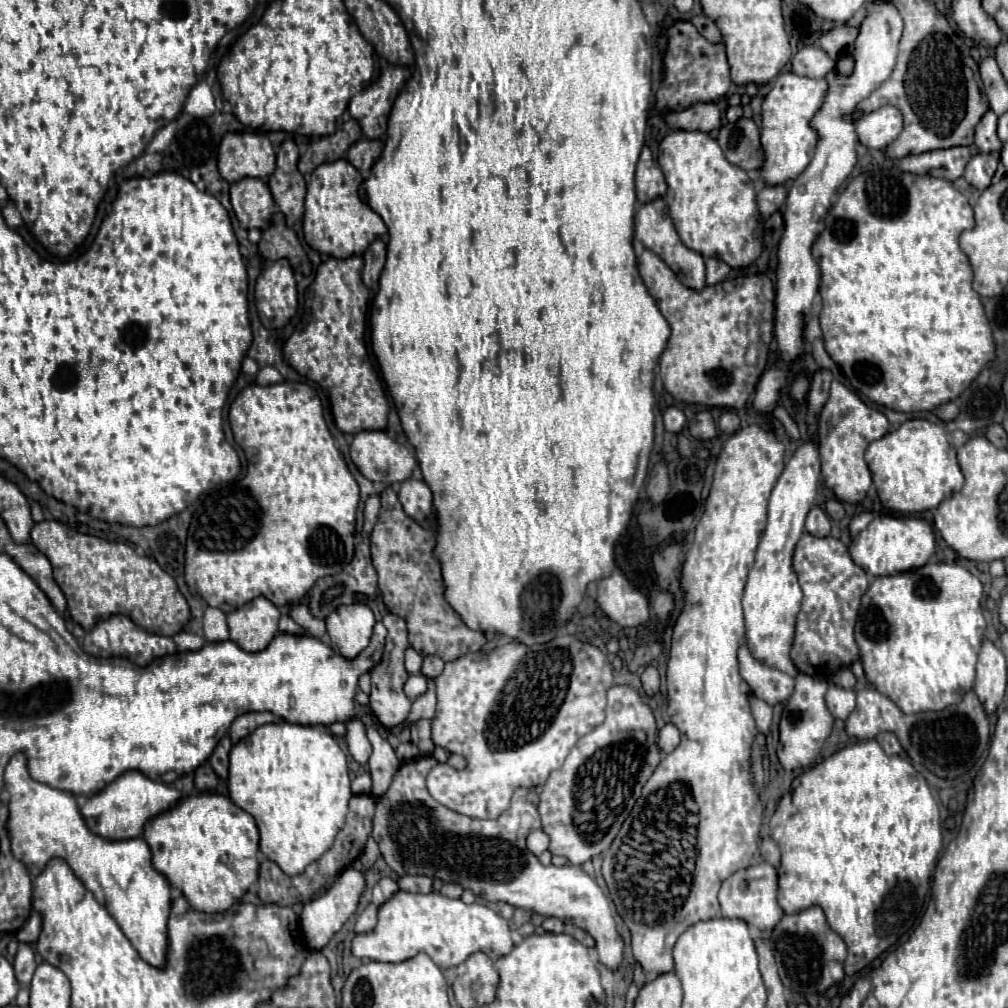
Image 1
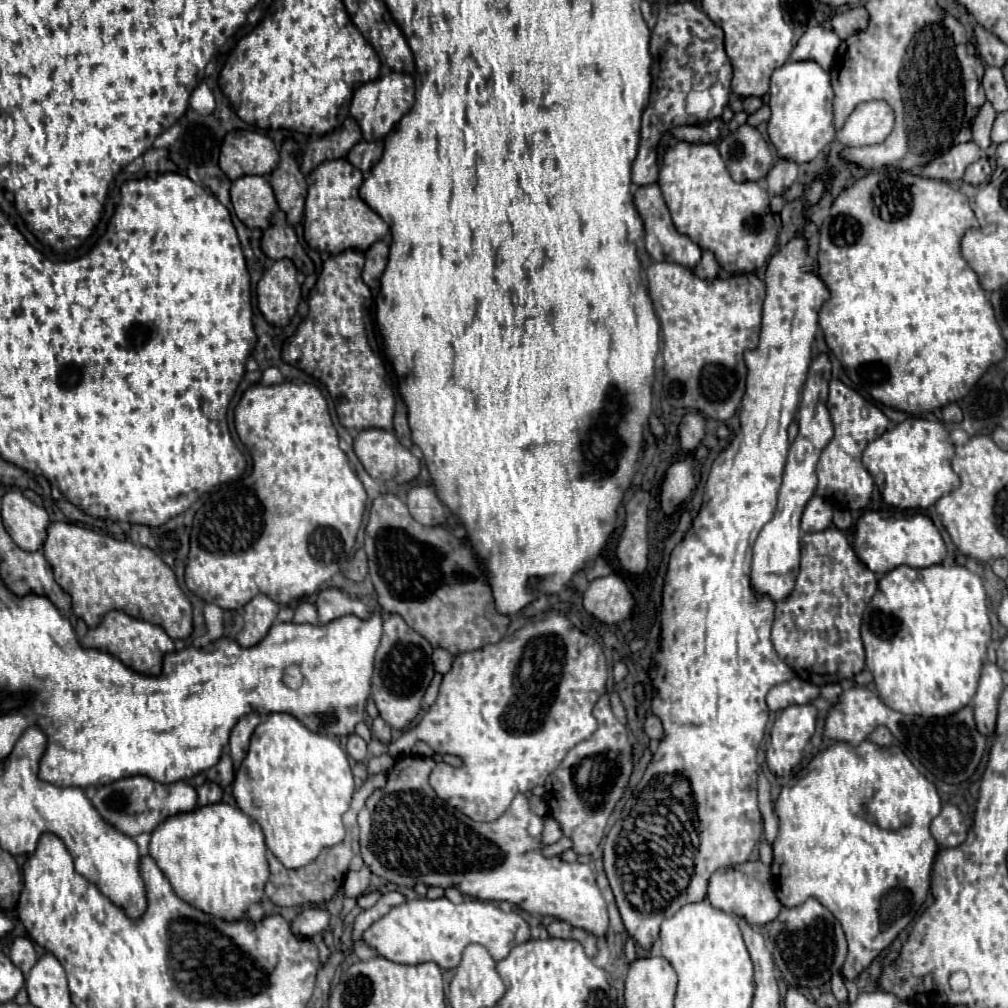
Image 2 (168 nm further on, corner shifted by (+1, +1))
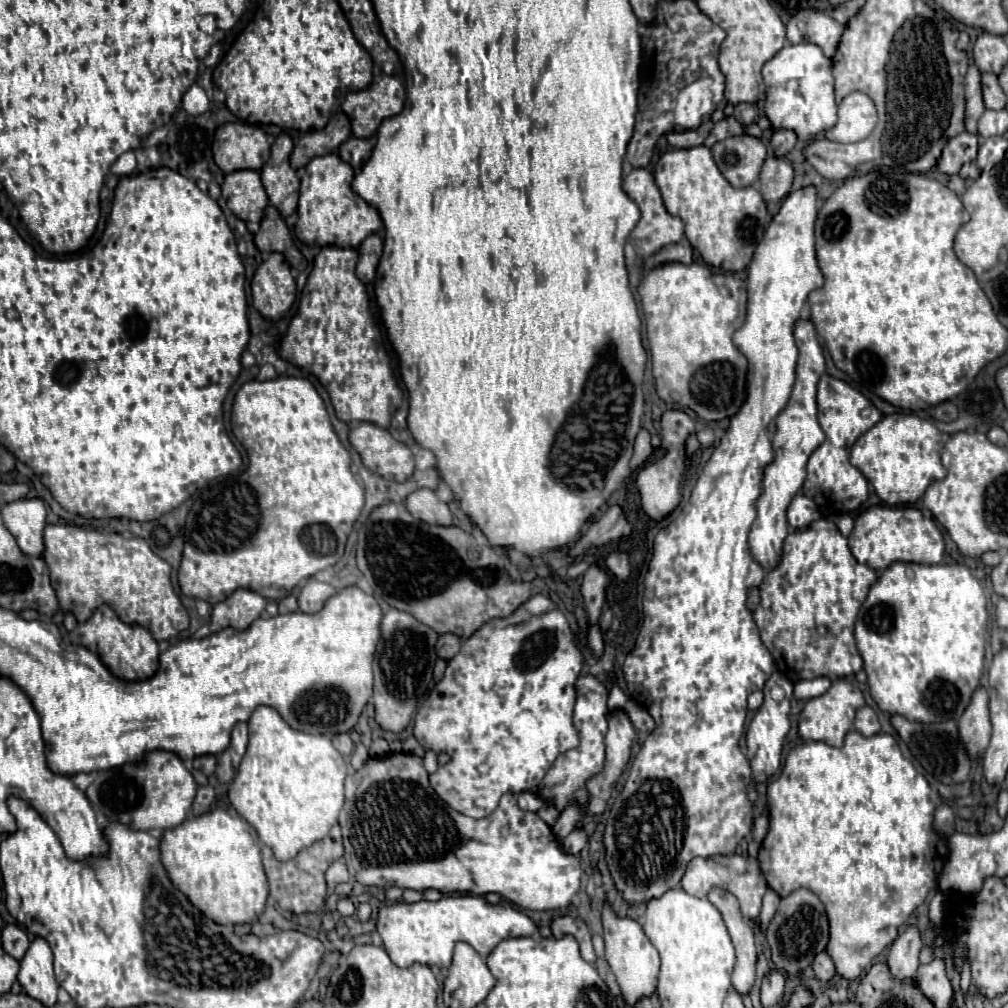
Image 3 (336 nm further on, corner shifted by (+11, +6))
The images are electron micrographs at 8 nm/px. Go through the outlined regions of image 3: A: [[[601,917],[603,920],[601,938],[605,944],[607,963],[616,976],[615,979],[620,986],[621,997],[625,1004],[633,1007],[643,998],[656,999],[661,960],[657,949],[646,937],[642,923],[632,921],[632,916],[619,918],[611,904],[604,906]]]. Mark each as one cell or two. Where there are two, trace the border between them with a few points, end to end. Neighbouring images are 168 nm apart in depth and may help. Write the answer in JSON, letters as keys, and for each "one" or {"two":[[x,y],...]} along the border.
{"A":"one"}

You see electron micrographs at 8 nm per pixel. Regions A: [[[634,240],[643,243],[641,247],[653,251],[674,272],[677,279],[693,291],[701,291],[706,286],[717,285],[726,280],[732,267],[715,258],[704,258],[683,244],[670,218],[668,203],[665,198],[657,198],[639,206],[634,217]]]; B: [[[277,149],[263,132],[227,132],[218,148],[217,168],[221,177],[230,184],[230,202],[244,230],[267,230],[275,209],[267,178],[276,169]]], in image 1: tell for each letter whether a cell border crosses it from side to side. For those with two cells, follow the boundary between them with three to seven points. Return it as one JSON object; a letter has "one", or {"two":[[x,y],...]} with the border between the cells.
{"A":{"two":[[704,258],[705,281],[707,285]]},"B":{"two":[[266,181],[258,177],[243,177],[230,184]]}}

